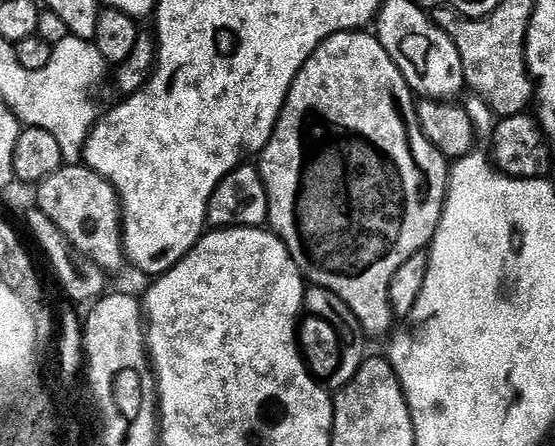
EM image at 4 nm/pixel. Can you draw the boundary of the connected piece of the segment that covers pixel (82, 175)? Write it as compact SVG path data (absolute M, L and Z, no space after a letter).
M66 164L52 176L37 183L36 190L38 190L37 209L42 210L44 215L59 226L64 236L84 256L94 261L105 272L112 272L127 265L126 250L122 246L122 202L112 184L104 180L104 176L100 176L85 164Z

